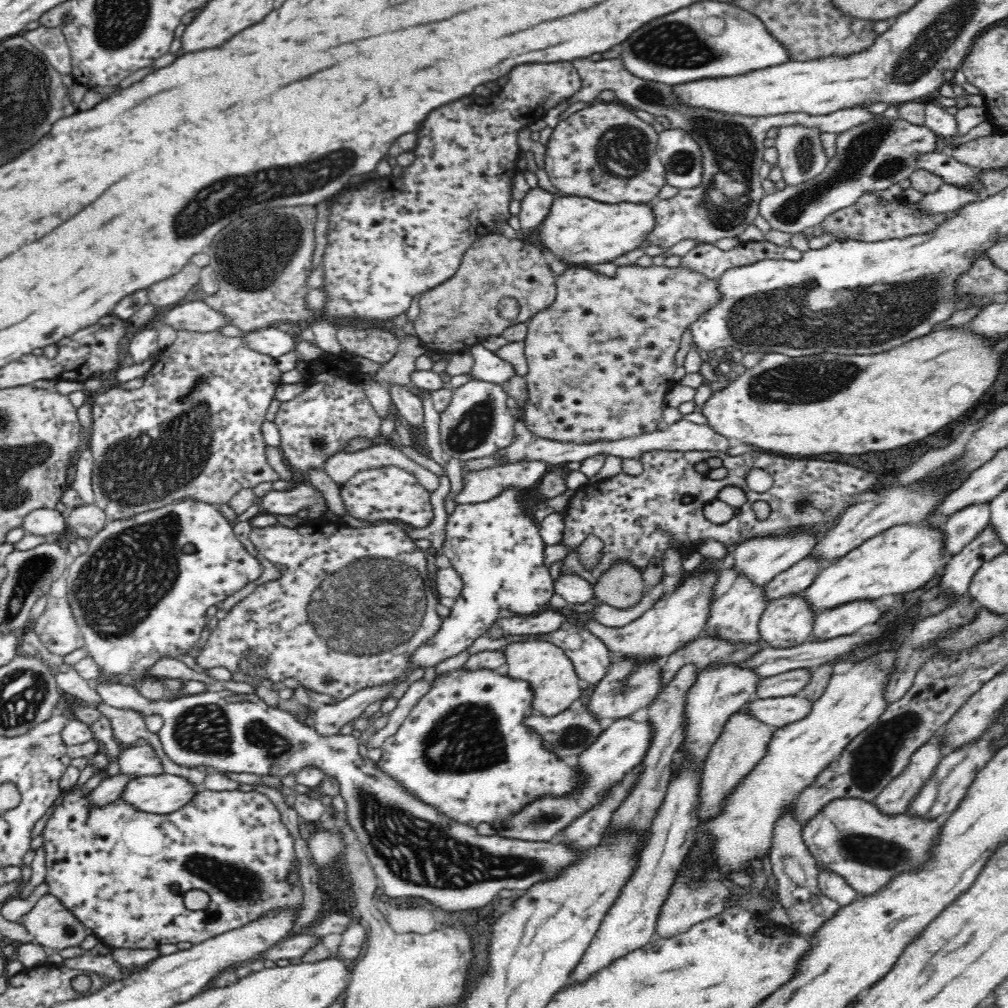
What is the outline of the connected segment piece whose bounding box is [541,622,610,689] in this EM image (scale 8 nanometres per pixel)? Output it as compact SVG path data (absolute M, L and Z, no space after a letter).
M566 622L556 632L541 634L541 637L566 653L576 675L585 682L584 689L588 684L596 686L605 677L606 668L610 666L610 650L588 629Z

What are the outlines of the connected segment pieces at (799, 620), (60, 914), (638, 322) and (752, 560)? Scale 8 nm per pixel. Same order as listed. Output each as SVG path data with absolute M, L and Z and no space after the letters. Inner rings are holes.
M800 594L773 600L760 618L759 636L773 649L801 645L810 640L815 615Z
M46 893L36 901L35 906L19 920L28 932L34 936L38 945L46 950L72 948L80 946L86 938L86 927L62 904L61 899L53 894Z
M634 264L618 267L616 275L612 276L612 278L588 268L568 267L564 272L559 270L556 273L555 282L557 296L554 303L545 310L538 312L530 320L524 340L525 359L527 360L528 368L527 374L524 377L528 388L528 398L526 398L523 408L524 414L522 416L524 427L538 438L558 441L560 443L578 444L617 441L656 431L660 420L662 420L662 413L666 404L662 400L654 400L654 394L658 394L656 390L660 390L662 386L666 390L668 382L672 383L672 380L674 380L674 374L677 370L677 366L674 364L674 355L678 352L678 348L680 348L682 334L689 328L692 328L694 322L700 320L700 316L704 316L716 304L722 302L718 280L706 279L706 276L702 275L702 273L692 271L681 265L675 268L668 268L665 265L655 266L652 264L648 267L642 267Z
M802 531L793 535L772 535L769 537L756 537L748 539L736 546L732 553L733 569L738 577L744 577L746 581L763 587L768 584L777 574L788 570L800 559L808 557L810 550L817 543L816 535Z

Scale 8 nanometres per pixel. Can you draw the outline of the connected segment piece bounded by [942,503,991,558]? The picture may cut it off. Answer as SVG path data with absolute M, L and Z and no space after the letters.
M970 505L950 516L943 526L942 545L949 558L958 554L990 524L990 505Z

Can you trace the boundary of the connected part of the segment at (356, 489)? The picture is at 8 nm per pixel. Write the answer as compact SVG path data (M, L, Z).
M380 467L377 469L361 470L352 479L340 484L341 498L350 516L358 520L369 522L380 521L402 521L413 528L424 528L433 520L432 503L430 496L432 492L420 485L419 480L410 473L398 467Z

